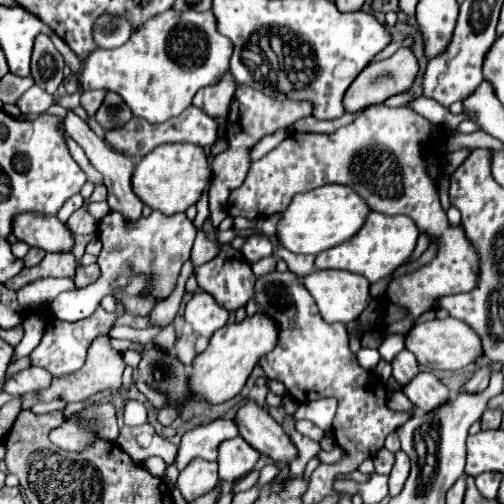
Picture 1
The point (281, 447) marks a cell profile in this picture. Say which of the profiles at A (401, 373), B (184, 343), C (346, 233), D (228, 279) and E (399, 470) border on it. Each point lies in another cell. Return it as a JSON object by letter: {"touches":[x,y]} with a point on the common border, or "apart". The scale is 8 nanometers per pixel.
{"A":"apart","B":"apart","C":"apart","D":"apart","E":"apart"}

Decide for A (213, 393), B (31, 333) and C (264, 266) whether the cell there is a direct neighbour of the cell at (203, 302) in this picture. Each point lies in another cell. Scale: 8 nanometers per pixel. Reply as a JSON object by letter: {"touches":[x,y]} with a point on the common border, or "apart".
{"A":{"touches":[217,329]},"B":"apart","C":"apart"}

